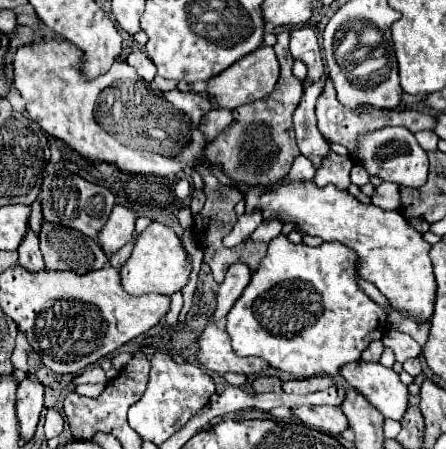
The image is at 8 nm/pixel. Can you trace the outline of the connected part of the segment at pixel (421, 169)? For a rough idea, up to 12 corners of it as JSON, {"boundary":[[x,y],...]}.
{"boundary":[[405,126],[359,138],[369,176],[419,188],[427,154]]}

